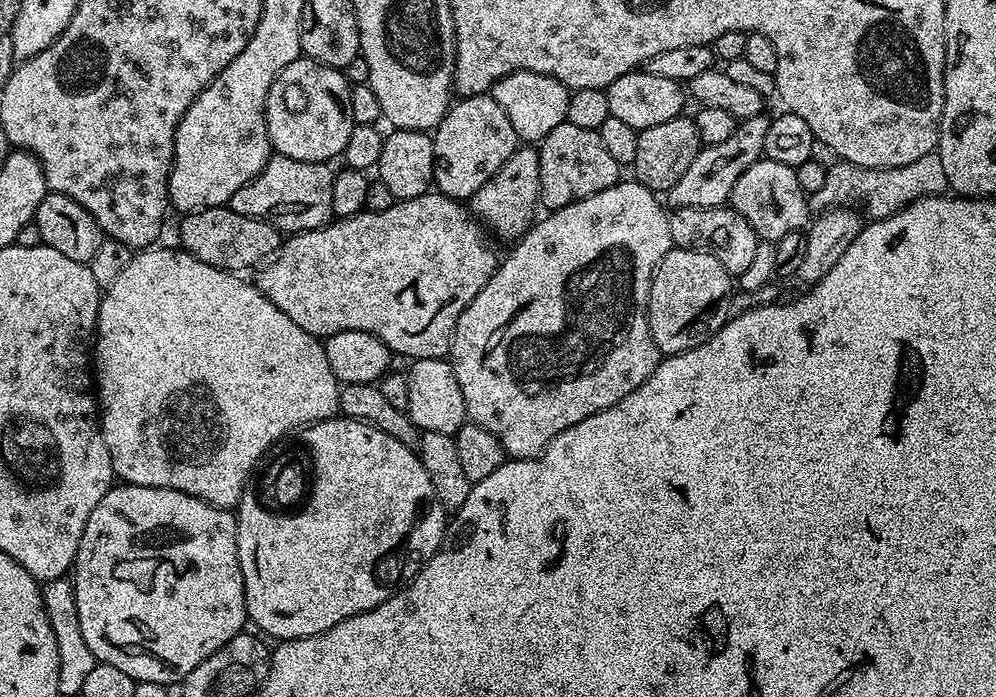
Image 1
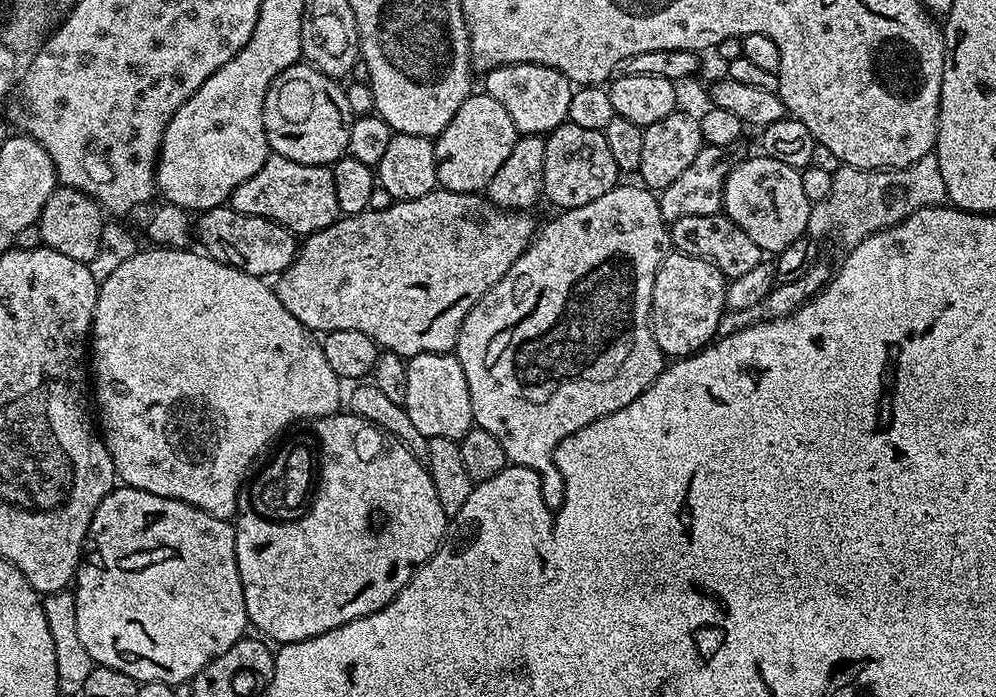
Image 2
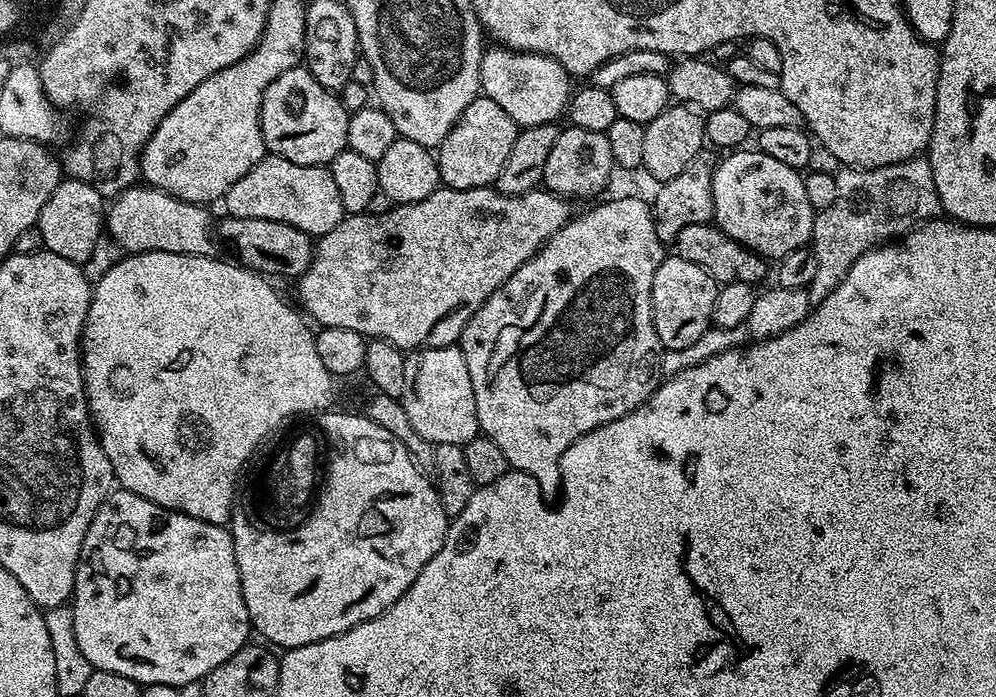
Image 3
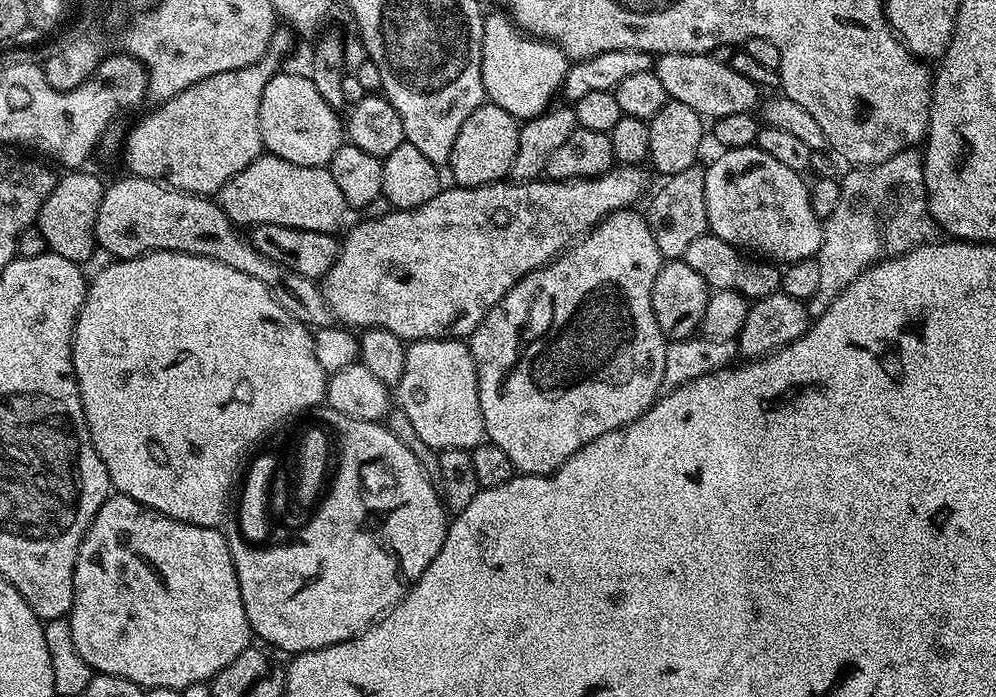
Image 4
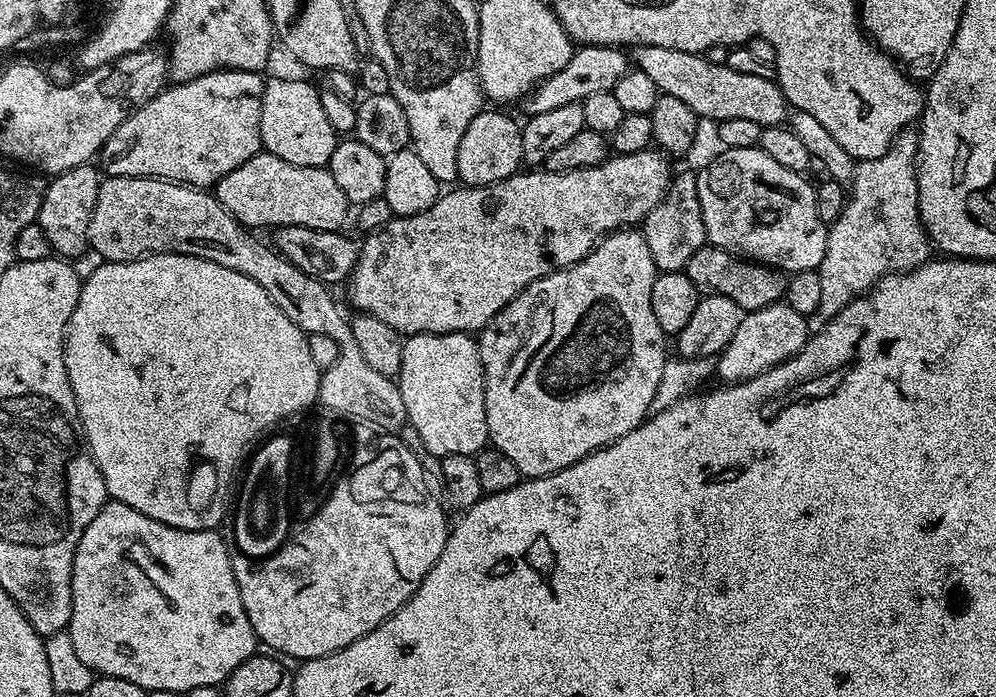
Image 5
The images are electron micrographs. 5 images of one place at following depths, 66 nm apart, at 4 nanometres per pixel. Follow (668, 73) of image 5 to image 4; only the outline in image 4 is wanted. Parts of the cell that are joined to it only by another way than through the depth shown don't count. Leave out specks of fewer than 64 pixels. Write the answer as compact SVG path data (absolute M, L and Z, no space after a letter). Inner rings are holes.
M666 52L657 55L654 60L654 71L658 82L662 82L662 90L666 90L669 100L682 102L682 106L690 106L702 118L709 118L713 121L721 120L726 114L742 114L743 112L752 112L753 109L761 103L761 89L750 78L742 78L738 70L734 70L731 64L714 62L710 54L703 52Z

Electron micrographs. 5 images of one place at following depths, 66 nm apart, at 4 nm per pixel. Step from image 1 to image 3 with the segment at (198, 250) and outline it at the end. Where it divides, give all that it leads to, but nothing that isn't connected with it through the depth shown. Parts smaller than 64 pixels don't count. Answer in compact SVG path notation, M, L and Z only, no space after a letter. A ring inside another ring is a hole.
M225 215L224 221L219 221L218 236L221 241L232 247L232 252L237 261L243 267L252 269L253 272L259 272L265 277L272 276L292 276L299 278L310 266L312 254L314 251L314 240L305 234L302 230L298 230L294 226L290 226L286 222L270 222L270 218L238 218L237 216Z

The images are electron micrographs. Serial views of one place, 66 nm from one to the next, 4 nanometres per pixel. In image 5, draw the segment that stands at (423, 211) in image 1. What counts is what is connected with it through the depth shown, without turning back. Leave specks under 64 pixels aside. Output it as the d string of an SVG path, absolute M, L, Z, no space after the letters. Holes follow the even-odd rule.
M656 150L633 156L612 154L598 166L581 172L521 170L502 182L481 188L456 186L453 192L441 194L430 210L413 216L397 216L386 227L363 237L356 265L346 281L348 296L357 313L378 318L405 337L419 332L479 333L530 282L549 276L557 268L578 263L617 228L644 221L668 189L667 162Z

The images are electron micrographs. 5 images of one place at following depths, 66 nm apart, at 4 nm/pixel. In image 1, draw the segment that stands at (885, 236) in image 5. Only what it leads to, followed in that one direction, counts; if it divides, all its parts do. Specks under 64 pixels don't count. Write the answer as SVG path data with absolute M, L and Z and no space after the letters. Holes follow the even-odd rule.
M936 152L918 158L918 162L910 162L910 166L863 168L857 164L839 162L827 169L826 186L810 197L811 207L817 213L826 212L833 206L855 206L865 217L868 215L869 221L881 220L918 198L938 196L949 191L946 170L942 170L942 162Z

